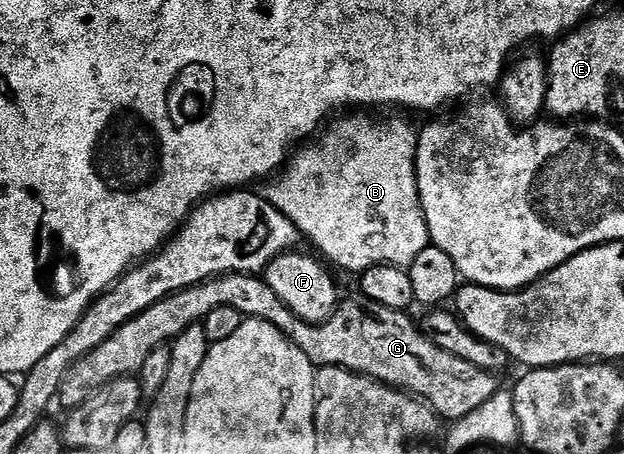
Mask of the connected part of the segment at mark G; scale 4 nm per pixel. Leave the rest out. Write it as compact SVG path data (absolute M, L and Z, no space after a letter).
M223 273L220 277L212 277L208 281L179 289L178 292L146 307L134 319L130 319L122 327L118 327L118 331L114 331L114 335L110 335L110 339L106 339L104 343L94 347L86 356L78 359L78 363L74 363L70 367L60 388L59 404L64 404L65 410L68 411L77 409L91 393L96 392L106 383L110 383L115 377L139 374L150 351L154 351L160 345L168 345L175 341L176 337L180 333L185 333L191 325L201 324L205 320L203 317L211 318L214 307L223 305L234 307L237 314L243 315L245 318L258 317L278 327L312 360L313 365L349 369L351 373L362 373L364 376L373 377L376 381L382 381L386 385L393 385L395 389L403 389L413 395L419 395L425 402L431 404L437 414L444 416L445 413L450 417L449 419L457 419L468 415L470 411L478 410L478 407L495 395L498 390L495 372L470 363L459 357L457 353L450 352L449 349L443 349L428 336L417 322L416 326L408 318L407 312L382 307L382 303L374 303L367 299L359 300L341 300L329 321L324 321L321 325L312 325L311 322L294 315L294 311L274 293L270 283L263 276L250 273Z

